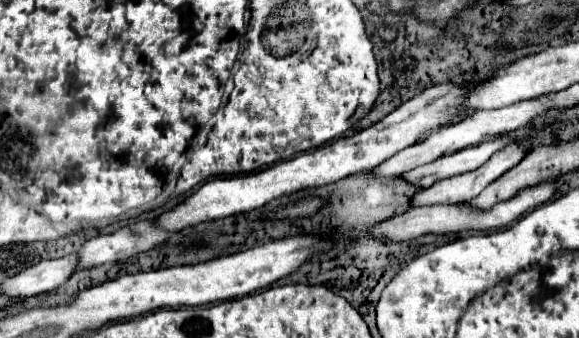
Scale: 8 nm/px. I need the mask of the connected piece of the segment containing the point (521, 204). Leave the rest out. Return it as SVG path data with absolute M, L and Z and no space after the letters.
M556 181L520 191L514 199L508 199L506 203L498 203L498 207L492 207L490 211L472 211L470 205L430 205L430 207L414 207L408 209L400 215L394 215L382 223L376 223L370 231L370 237L374 239L382 239L382 241L394 241L394 243L402 243L402 241L410 241L416 239L420 235L426 233L458 233L458 231L466 231L466 229L500 229L500 227L508 227L512 225L518 217L522 217L526 211L546 203L556 191Z

